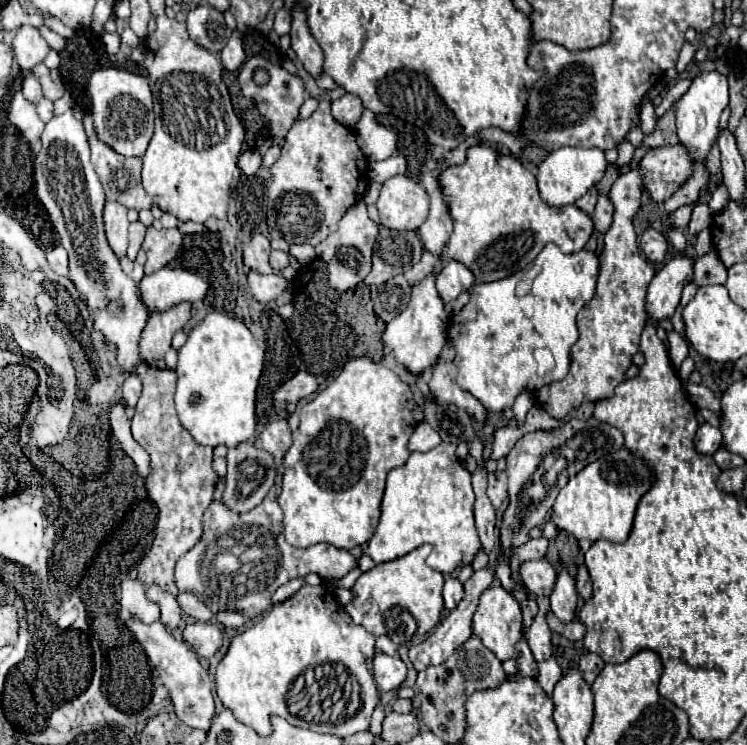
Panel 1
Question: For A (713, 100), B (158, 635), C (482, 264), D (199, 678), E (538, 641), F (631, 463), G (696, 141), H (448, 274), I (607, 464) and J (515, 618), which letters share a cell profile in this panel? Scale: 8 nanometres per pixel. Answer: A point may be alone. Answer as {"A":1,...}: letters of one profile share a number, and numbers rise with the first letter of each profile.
{"A":1,"B":2,"C":3,"D":2,"E":4,"F":5,"G":1,"H":6,"I":5,"J":7}

